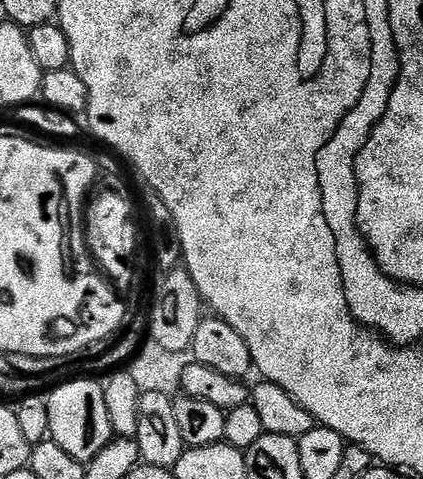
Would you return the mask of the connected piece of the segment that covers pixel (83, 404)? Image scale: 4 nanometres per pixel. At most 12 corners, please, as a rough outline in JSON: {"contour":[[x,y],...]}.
{"contour":[[100,380],[48,394],[49,437],[87,463],[115,434]]}

